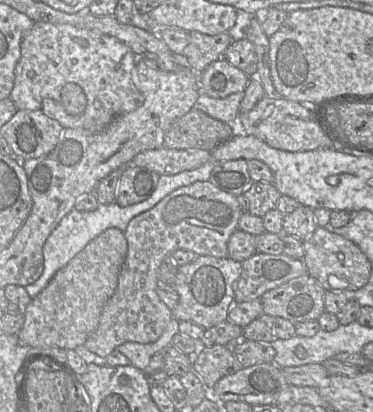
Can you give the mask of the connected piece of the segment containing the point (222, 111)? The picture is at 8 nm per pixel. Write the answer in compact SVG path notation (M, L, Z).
M201 91L193 109L198 109L239 130L238 116L243 95L243 92L238 92L222 99L216 99Z

